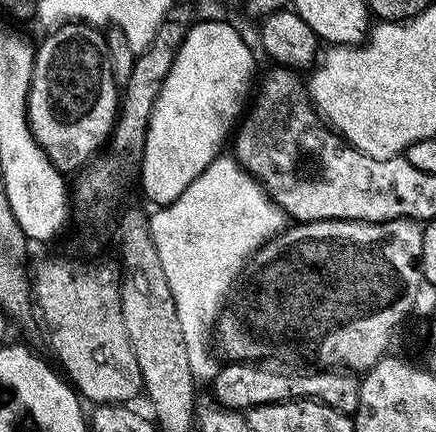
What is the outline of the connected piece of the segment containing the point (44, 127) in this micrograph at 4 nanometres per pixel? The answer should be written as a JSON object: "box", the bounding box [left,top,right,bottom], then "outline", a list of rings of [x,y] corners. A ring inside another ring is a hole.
{"box":[30,21,120,172],"outline":[[[72,21],[53,27],[47,34],[34,52],[30,131],[55,168],[77,172],[99,153],[106,137],[111,137],[120,111],[120,89],[113,83],[105,33],[99,27]]]}

